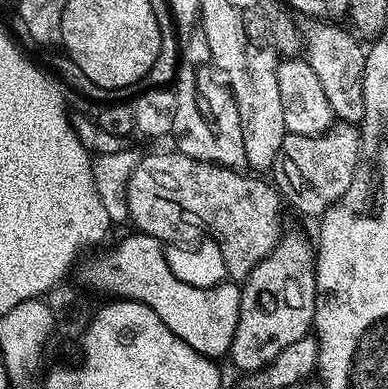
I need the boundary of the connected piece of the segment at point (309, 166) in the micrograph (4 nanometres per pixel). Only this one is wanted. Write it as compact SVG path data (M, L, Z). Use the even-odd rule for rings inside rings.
M336 124L333 125L332 129L326 131L325 134L315 134L314 136L302 136L301 134L285 134L284 135L284 143L282 144L282 148L280 149L283 161L288 161L290 165L292 165L292 179L289 180L288 183L285 184L283 193L286 195L288 193L288 198L292 201L292 206L296 210L301 210L304 214L316 214L315 216L322 216L325 212L327 212L330 207L335 204L338 199L342 196L342 192L346 192L346 188L350 188L350 180L354 180L354 176L356 175L356 168L360 165L360 147L362 143L360 141L360 131L357 129L355 125L352 124Z

